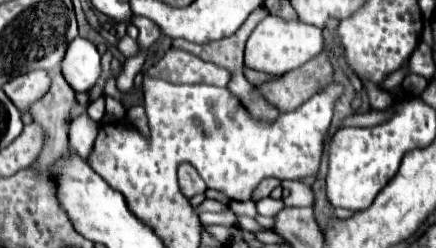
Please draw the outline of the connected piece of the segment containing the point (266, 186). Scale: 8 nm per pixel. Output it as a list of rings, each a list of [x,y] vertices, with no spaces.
[[[267,178],[263,180],[260,185],[254,191],[253,200],[259,200],[264,197],[270,196],[272,190],[277,186],[280,186],[281,181],[276,178]]]

